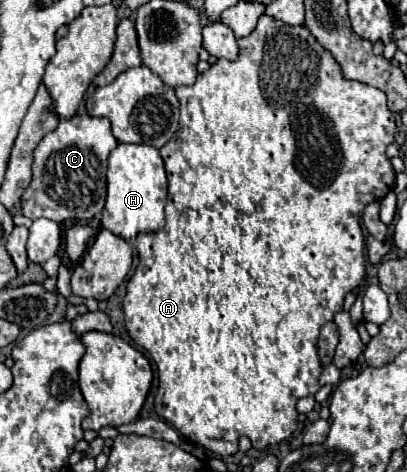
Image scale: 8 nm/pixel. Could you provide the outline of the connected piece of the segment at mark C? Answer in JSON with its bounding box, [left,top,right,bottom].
[22,115,118,221]

